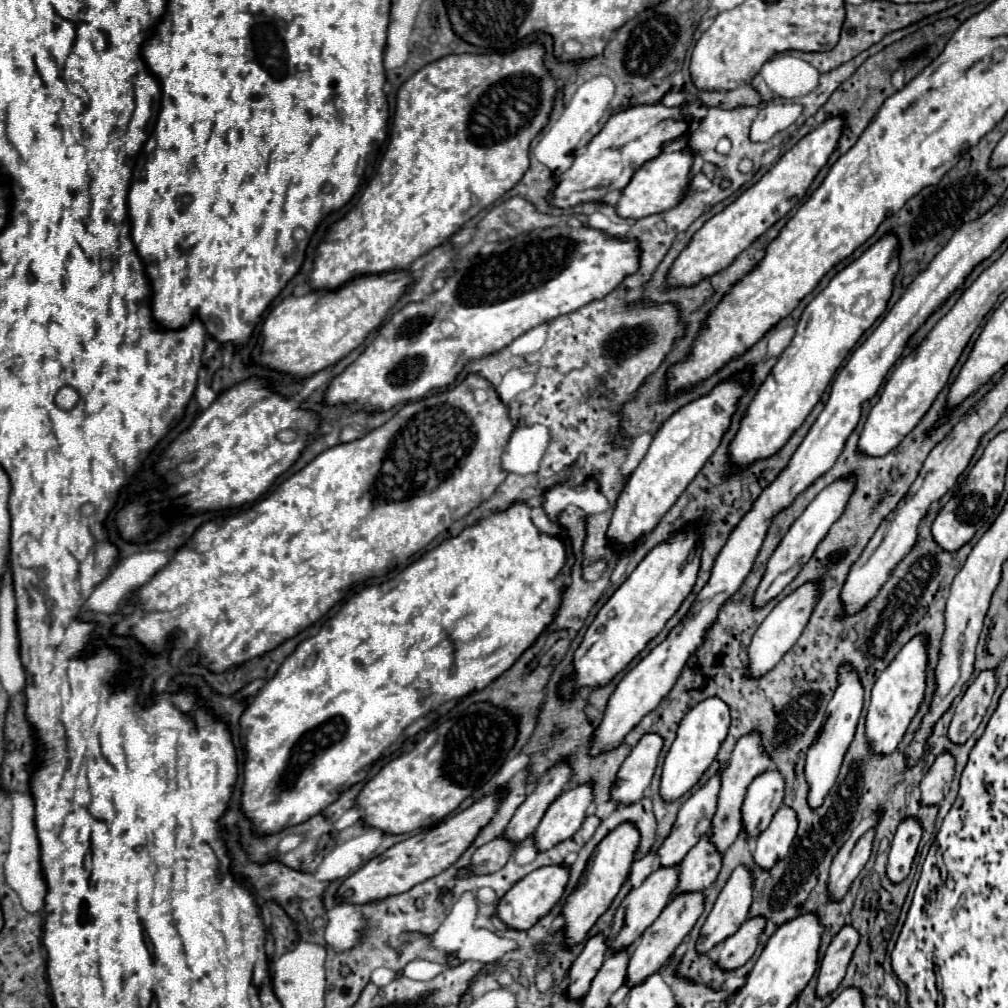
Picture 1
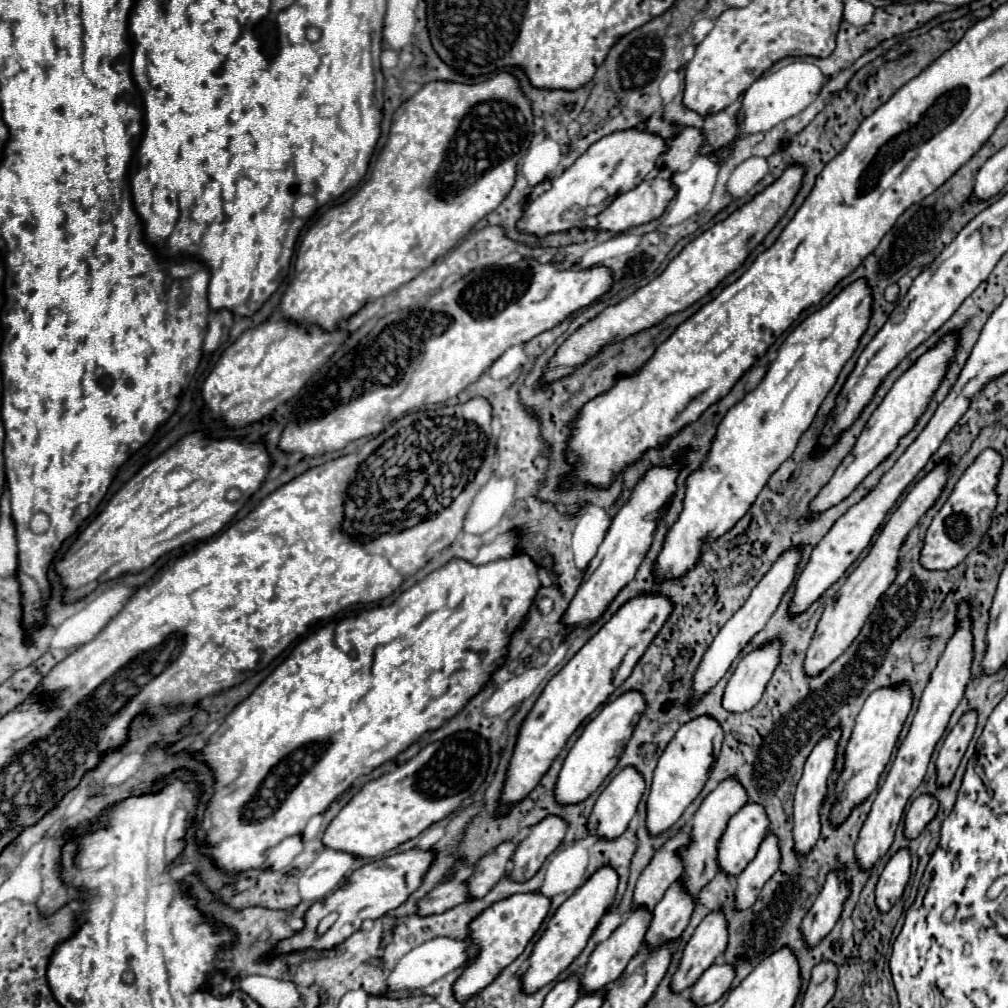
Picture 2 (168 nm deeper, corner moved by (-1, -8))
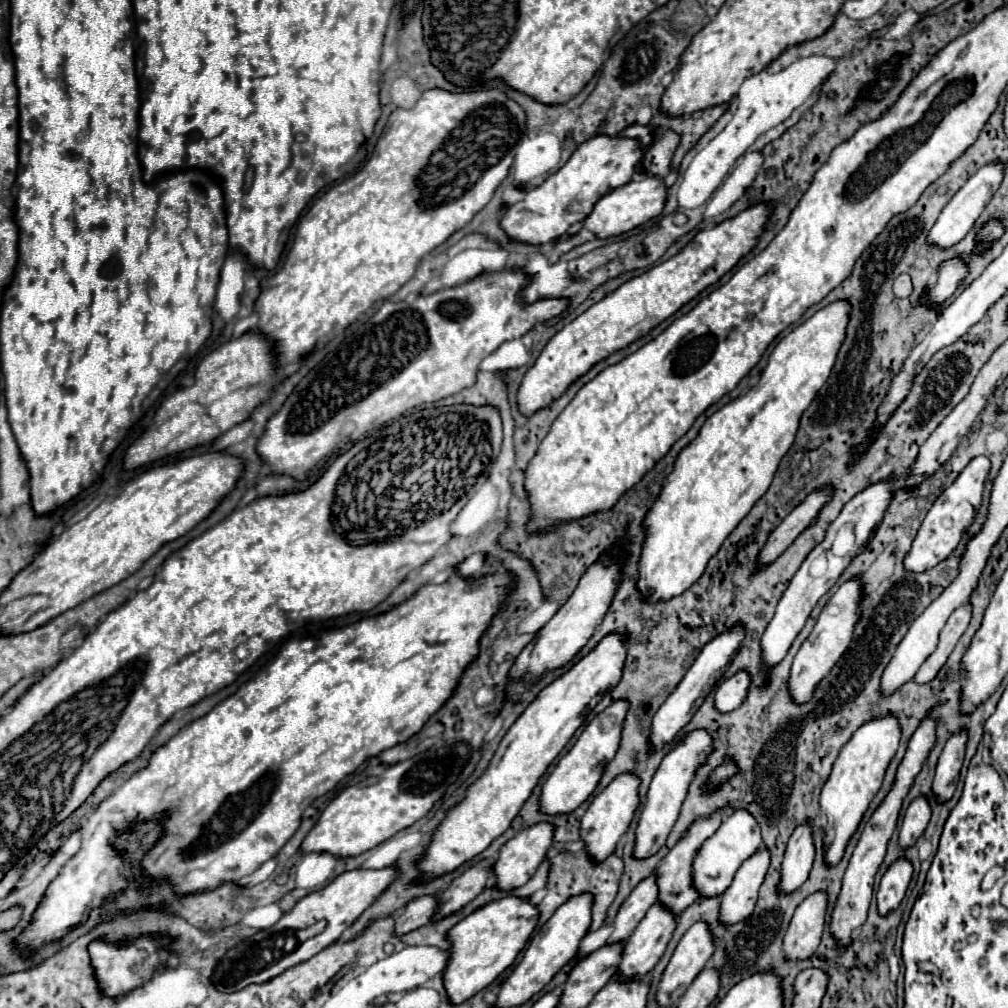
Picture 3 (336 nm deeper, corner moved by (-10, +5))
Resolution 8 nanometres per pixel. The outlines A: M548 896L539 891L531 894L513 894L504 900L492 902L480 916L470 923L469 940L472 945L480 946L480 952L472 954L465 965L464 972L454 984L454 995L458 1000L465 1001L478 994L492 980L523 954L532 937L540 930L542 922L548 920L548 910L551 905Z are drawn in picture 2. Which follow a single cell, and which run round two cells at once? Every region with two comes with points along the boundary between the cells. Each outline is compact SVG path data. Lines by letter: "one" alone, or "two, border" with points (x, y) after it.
A: one

